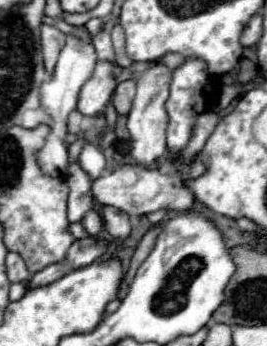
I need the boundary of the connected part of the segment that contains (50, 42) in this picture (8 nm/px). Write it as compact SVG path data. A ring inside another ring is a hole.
M42 24L42 50L44 50L44 66L46 72L54 72L54 64L58 60L58 52L62 50L62 44L66 42L66 36L56 28Z

